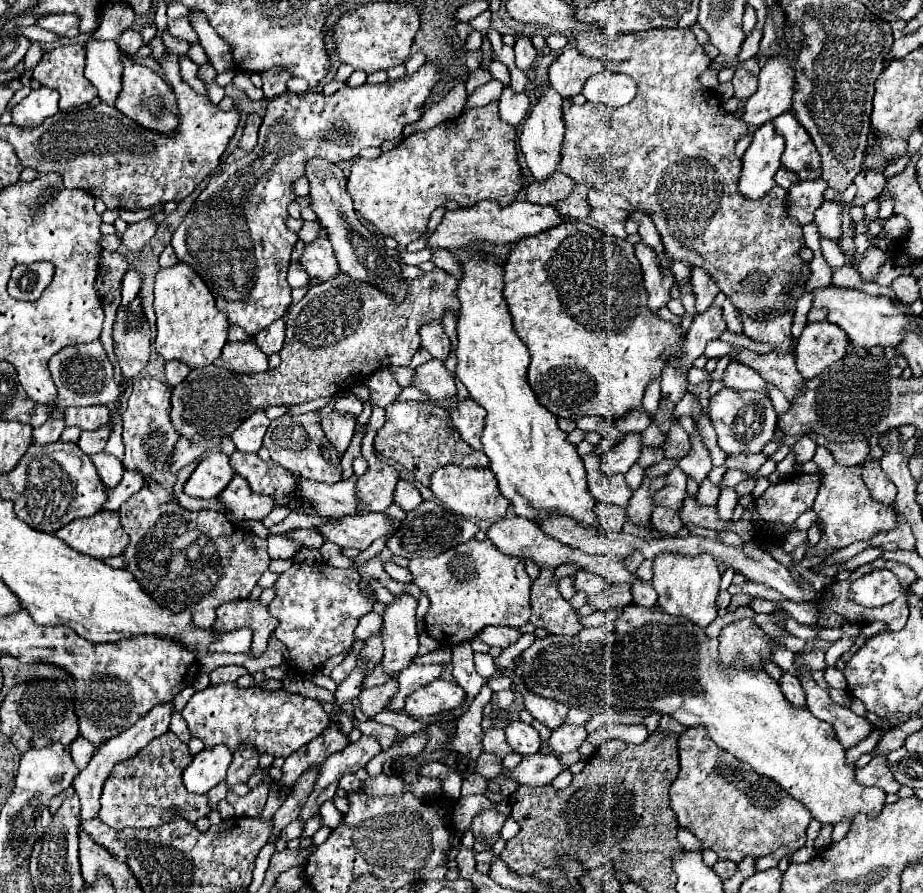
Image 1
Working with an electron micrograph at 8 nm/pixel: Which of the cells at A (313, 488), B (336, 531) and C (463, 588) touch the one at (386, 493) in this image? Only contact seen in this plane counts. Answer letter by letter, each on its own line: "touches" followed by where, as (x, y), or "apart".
A: touches (357, 494)
B: touches (371, 512)
C: apart

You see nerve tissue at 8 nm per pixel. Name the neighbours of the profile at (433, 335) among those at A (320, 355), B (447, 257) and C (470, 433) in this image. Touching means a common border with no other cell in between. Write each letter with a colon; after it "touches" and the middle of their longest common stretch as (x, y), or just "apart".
A: touches (426, 324)
B: apart
C: apart

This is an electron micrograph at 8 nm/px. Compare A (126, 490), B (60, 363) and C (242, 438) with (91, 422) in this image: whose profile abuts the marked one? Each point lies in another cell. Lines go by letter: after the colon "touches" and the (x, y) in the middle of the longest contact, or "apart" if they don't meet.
A: apart
B: touches (86, 406)
C: apart

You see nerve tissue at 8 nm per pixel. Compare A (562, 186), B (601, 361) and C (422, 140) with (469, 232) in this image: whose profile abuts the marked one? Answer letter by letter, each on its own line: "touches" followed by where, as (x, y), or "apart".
A: touches (538, 203)
B: touches (540, 231)
C: touches (491, 201)

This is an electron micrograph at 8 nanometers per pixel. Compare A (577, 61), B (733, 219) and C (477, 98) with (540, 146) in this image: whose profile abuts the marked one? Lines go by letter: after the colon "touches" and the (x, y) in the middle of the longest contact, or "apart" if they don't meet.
A: touches (555, 91)
B: touches (564, 128)
C: apart

